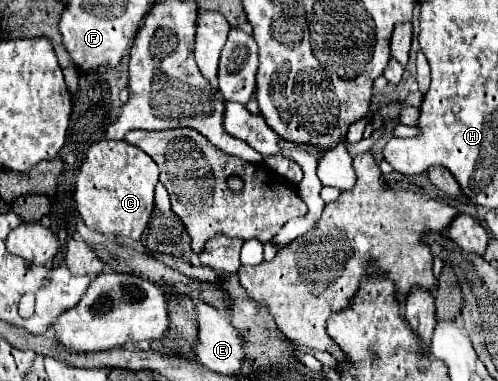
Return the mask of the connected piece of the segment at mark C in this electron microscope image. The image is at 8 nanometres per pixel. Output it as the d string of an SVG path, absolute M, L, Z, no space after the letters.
M97 141L89 147L75 185L77 209L89 229L107 237L141 239L153 213L155 185L159 183L157 165L127 141Z

